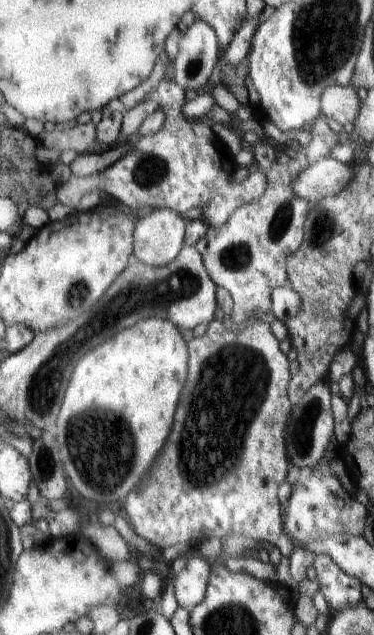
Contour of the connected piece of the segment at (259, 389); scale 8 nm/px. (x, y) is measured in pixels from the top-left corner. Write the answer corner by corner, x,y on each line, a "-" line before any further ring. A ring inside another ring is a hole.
259,318
244,323
242,327
235,327
227,321
213,319
207,325
204,335
195,336
187,343
188,375
185,389
181,393
181,399
179,399
179,405
177,405
177,411
175,411
173,429
171,429
165,445
163,445
163,449
159,451
149,475
145,477
147,487
141,489
139,493
137,493
136,488
135,491
128,494
123,502
125,511
127,511
127,515
129,515
129,519
133,524
131,527
133,527
136,539
158,546
160,549
165,549
183,543
189,543
194,547
201,541
205,541
205,539
211,539
211,537
225,539
232,534
267,541
267,543
279,548
283,558
289,559
293,555
296,545
289,539
289,535
283,529
283,519
281,519
281,507
278,502
277,492
278,486
286,481
289,469
289,459
285,455
283,433
285,433
285,427
293,407
288,399
288,384
294,378
290,374
288,357
281,352
279,345
280,343
274,337
270,325
262,322

